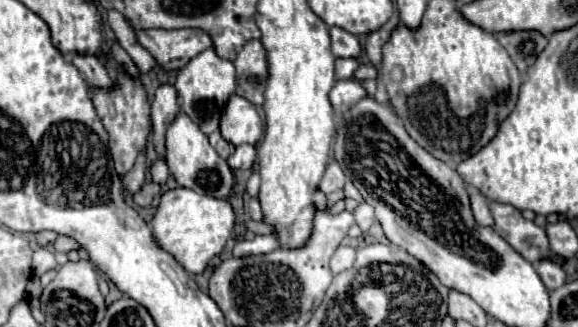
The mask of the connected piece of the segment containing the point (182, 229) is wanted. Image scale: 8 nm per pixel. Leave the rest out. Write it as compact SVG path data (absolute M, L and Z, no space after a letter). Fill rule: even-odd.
M185 187L165 191L161 195L155 215L149 221L155 243L163 251L171 253L189 275L203 273L209 259L223 251L229 235L233 233L233 223L235 213L225 199L211 199Z

